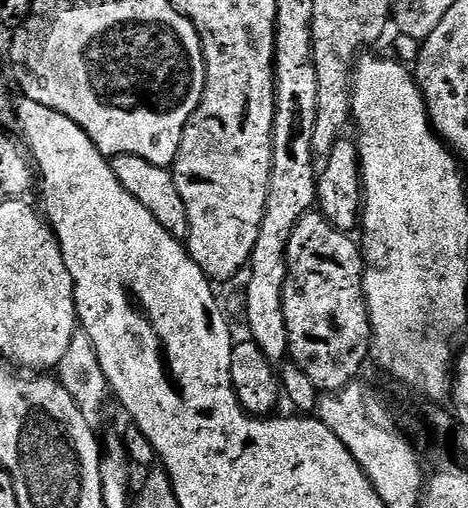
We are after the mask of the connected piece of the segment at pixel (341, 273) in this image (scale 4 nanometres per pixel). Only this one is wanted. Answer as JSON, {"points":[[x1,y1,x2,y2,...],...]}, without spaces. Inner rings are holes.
{"points":[[310,211,289,240,289,274,283,299,289,332,289,357,323,393,338,393,352,384,365,360,371,357,373,328,369,322,369,305,365,302,365,258,362,246,358,242,356,245,349,237,352,236,346,230,334,227,320,212]]}

